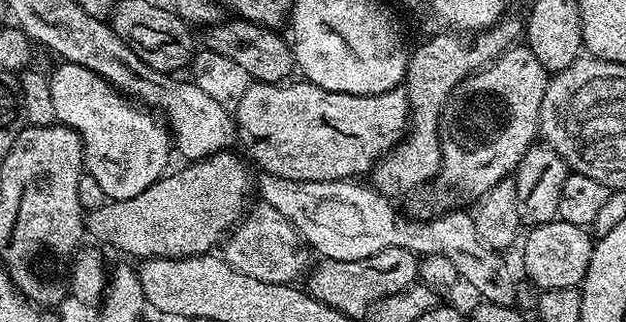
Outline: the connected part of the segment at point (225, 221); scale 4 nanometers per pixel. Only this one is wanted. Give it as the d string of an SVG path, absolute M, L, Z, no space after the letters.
M227 150L185 163L185 168L178 169L173 176L162 175L159 180L134 198L108 200L101 208L91 209L86 216L87 235L93 236L97 240L93 241L105 249L113 248L116 252L125 252L128 256L140 256L139 258L144 260L185 259L187 256L211 253L215 249L212 247L216 243L216 247L221 243L221 240L232 230L234 223L243 215L248 190L250 194L249 165L243 159L240 161L234 153L235 151Z

